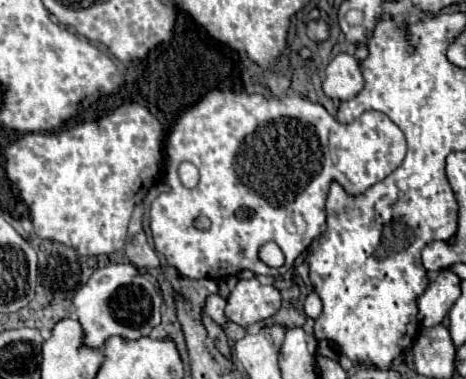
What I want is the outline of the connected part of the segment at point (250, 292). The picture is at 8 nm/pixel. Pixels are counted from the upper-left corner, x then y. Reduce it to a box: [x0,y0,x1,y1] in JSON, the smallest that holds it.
[225,279,281,327]

